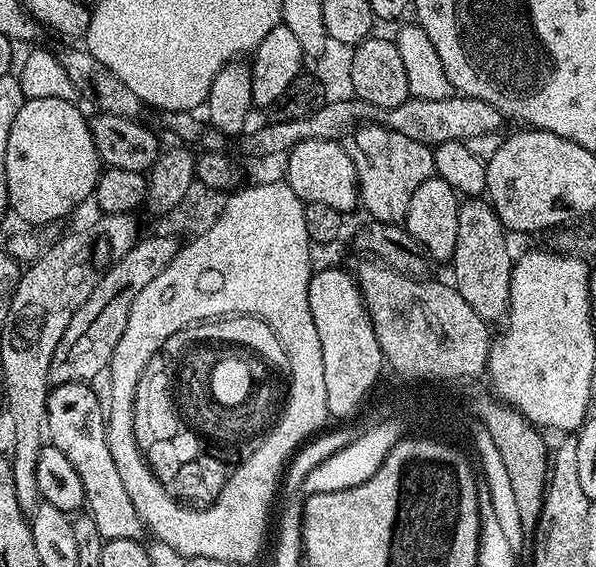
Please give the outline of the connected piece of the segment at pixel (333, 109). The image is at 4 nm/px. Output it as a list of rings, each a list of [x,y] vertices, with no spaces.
[[[347,96],[347,98],[338,98],[335,102],[323,101],[322,107],[312,112],[312,116],[304,116],[304,120],[267,121],[267,126],[254,131],[251,129],[241,141],[243,140],[243,148],[258,158],[264,157],[265,154],[282,156],[304,140],[341,139],[367,120],[392,128],[404,136],[409,136],[411,140],[420,140],[420,144],[433,148],[445,142],[466,143],[472,137],[498,134],[501,131],[502,122],[504,123],[504,115],[495,106],[488,104],[488,100],[476,100],[465,96],[451,96],[444,100],[422,100],[410,97],[404,104],[396,104],[396,108],[387,110],[377,110],[372,104]]]

